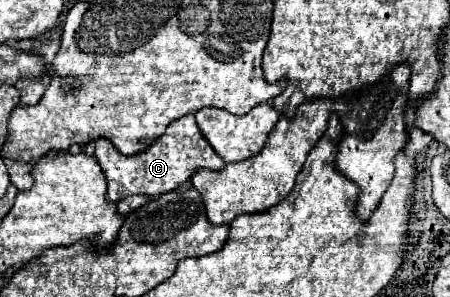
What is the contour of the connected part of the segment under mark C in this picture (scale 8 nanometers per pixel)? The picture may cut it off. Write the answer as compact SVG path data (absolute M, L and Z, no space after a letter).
M184 115L176 121L172 121L166 129L166 133L154 141L146 151L124 157L114 149L114 145L108 139L98 139L96 141L96 161L100 163L106 181L108 181L108 201L120 201L130 195L148 195L156 197L168 191L174 191L182 183L190 181L194 171L198 169L210 169L210 171L222 171L224 161L218 157L218 153L210 147L210 143L202 137L194 115Z

